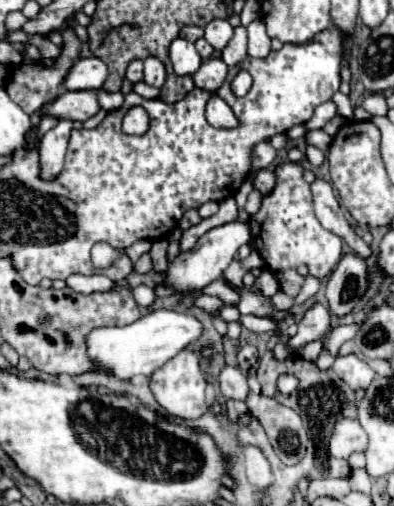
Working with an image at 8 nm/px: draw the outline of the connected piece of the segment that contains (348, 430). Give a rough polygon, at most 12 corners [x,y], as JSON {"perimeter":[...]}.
{"perimeter":[[341,418],[329,438],[329,454],[349,458],[367,448],[357,420]]}

